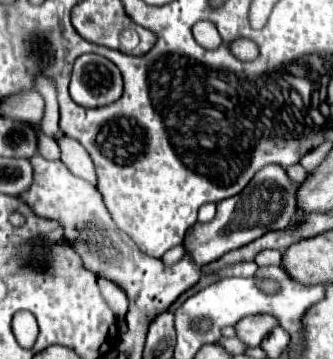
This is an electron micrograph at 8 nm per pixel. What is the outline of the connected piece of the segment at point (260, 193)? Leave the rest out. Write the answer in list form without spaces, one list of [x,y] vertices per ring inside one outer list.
[[[276,164],[264,166],[240,194],[218,202],[218,212],[212,222],[196,224],[194,228],[188,230],[184,238],[186,252],[194,256],[198,266],[208,266],[216,262],[222,254],[246,246],[248,242],[260,238],[266,232],[288,228],[298,210],[296,192],[298,186],[292,184],[292,180],[288,178],[286,170],[282,170],[282,166]]]

